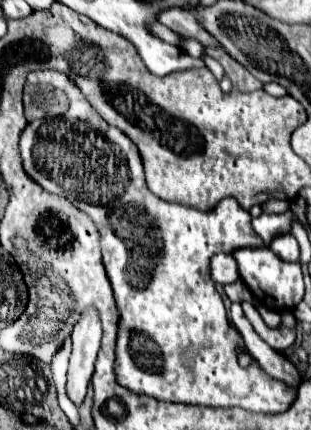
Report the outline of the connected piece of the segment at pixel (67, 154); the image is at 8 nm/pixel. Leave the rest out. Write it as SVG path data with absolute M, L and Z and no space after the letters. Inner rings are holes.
M35 71L27 77L29 83L45 83L63 89L69 95L71 109L67 117L31 121L21 133L19 151L23 169L47 193L65 195L75 207L85 211L97 225L101 235L103 265L113 287L113 297L119 309L115 377L119 385L139 395L149 395L171 403L191 403L209 407L243 405L253 413L283 413L295 401L295 391L285 383L269 377L257 363L247 369L237 363L237 345L243 345L241 335L229 325L221 295L209 277L211 255L237 247L259 247L263 239L251 227L251 215L233 197L223 199L215 209L199 213L195 209L163 203L145 183L141 153L135 143L113 125L107 125L89 105L83 93L57 71ZM131 331L141 331L149 341L131 341Z

